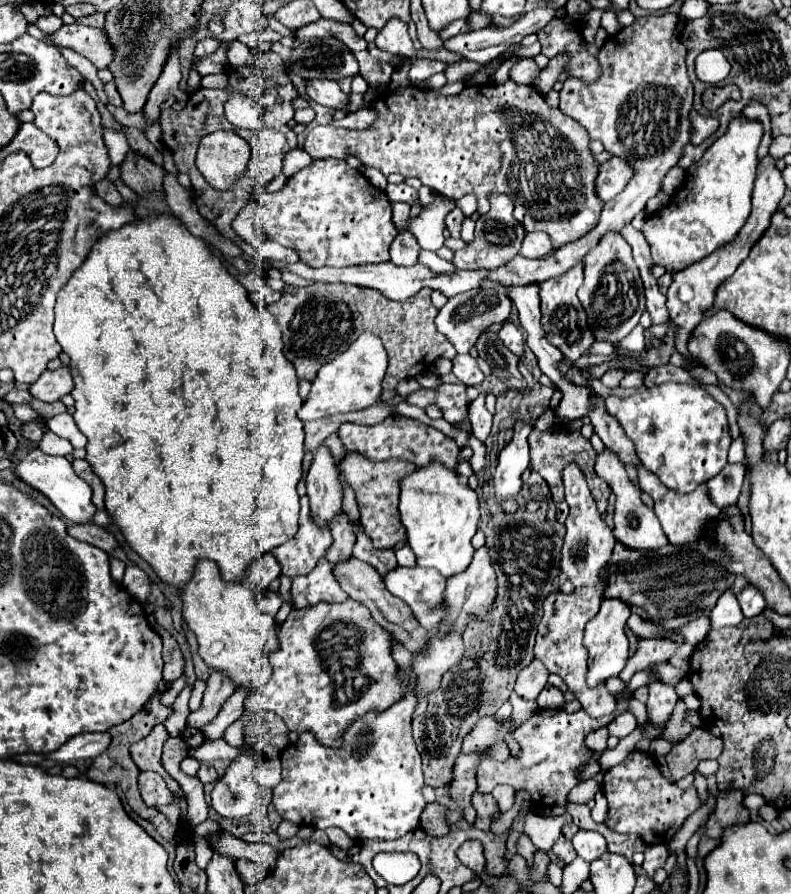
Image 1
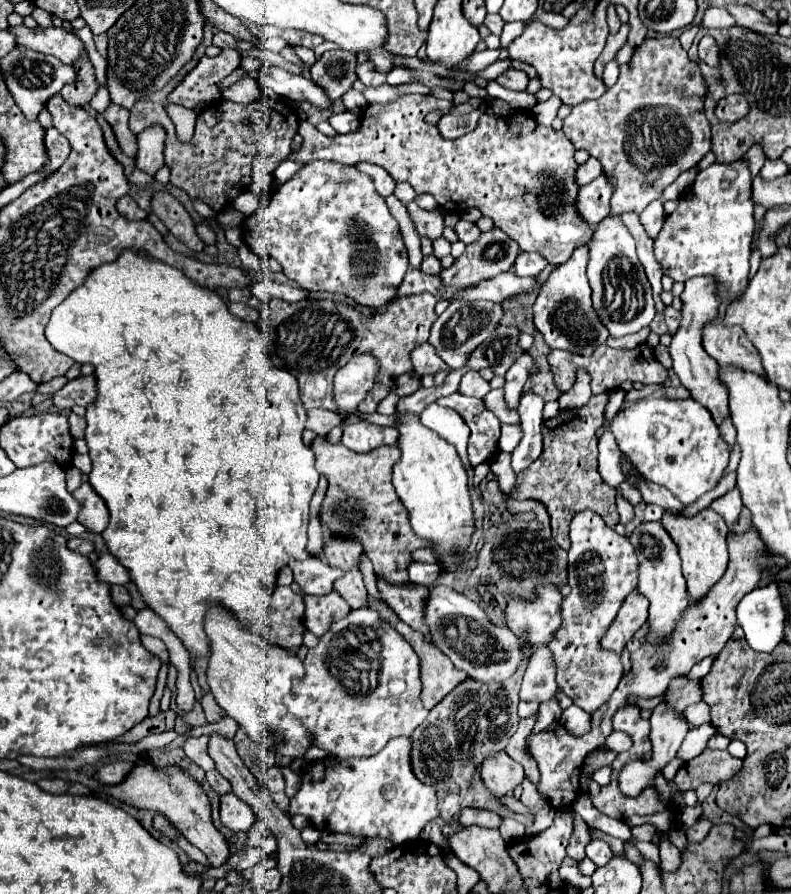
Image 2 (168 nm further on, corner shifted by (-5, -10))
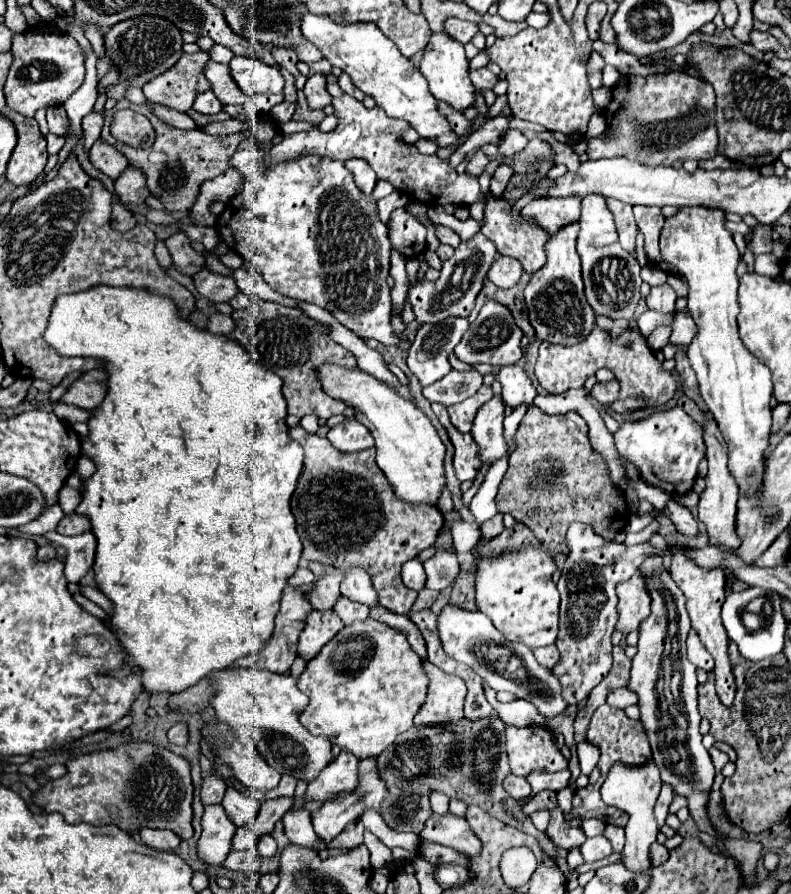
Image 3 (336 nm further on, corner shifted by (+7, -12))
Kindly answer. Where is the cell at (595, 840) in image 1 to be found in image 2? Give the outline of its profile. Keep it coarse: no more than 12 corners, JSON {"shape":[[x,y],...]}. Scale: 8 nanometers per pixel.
{"shape":[[592,840],[586,856],[596,866],[606,866],[612,850],[604,840]]}

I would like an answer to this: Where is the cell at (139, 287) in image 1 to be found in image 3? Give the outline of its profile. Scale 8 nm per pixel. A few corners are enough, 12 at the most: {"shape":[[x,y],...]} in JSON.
{"shape":[[96,284],[76,508],[146,692],[264,648],[302,544],[282,380]]}

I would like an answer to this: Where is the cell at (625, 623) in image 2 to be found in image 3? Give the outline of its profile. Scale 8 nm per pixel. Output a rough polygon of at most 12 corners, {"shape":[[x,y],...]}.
{"shape":[[640,574],[620,584],[616,630],[628,634],[650,614]]}

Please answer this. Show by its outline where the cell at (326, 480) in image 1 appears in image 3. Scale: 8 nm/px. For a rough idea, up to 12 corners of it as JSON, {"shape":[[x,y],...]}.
{"shape":[[344,568],[340,592],[366,606],[378,604],[368,572]]}

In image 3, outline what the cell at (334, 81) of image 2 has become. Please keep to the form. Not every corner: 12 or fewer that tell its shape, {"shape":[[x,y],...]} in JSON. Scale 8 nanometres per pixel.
{"shape":[[324,74],[308,76],[304,94],[312,110],[332,104]]}

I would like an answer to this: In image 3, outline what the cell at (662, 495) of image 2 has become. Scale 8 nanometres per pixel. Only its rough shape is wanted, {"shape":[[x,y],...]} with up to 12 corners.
{"shape":[[674,498],[662,512],[682,534],[694,536],[698,524]]}

